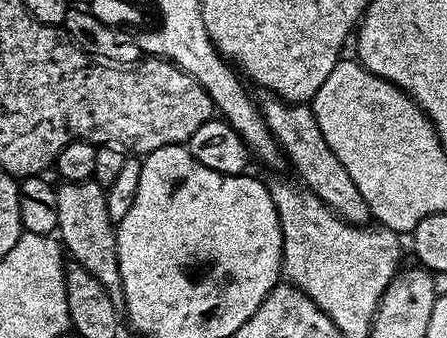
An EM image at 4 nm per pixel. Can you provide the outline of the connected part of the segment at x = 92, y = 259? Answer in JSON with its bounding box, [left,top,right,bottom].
[56,180,124,308]

